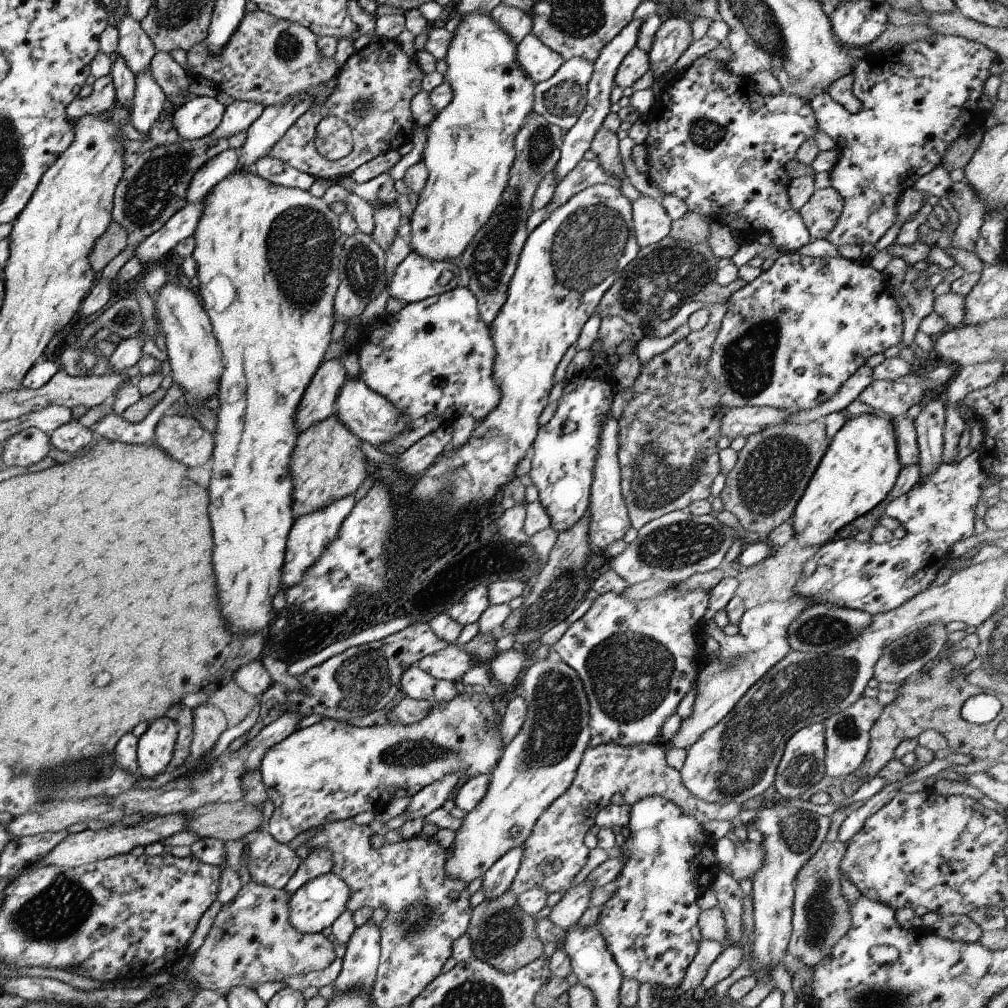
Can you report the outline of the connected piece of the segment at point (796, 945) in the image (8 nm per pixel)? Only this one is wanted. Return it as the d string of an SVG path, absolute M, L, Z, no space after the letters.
M825 842L807 860L794 879L794 896L791 906L791 936L787 944L789 957L801 958L804 966L815 966L825 958L835 940L843 937L849 927L849 904L841 896L839 862L845 856L846 846L841 842Z

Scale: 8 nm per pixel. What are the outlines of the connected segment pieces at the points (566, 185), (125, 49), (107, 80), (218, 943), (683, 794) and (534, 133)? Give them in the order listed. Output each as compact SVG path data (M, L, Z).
M590 156L583 158L581 162L573 169L569 170L561 180L559 184L555 186L553 190L553 196L551 200L547 202L545 206L546 215L549 215L549 212L553 212L555 208L563 206L571 196L581 192L589 186L598 184L598 183L608 183L614 187L620 186L622 181L611 174L607 174L601 164L596 162L596 160Z
M123 14L114 25L118 33L117 50L114 56L119 56L133 75L149 68L154 50L151 40L141 29L140 22L133 20L131 14Z
M106 75L97 78L93 82L91 94L86 98L75 98L67 104L64 112L67 118L81 118L85 114L103 114L103 112L111 112L115 108L116 99L114 98L114 87L112 79Z
M249 880L247 884L240 886L239 892L231 902L223 904L217 912L208 936L205 936L203 944L192 953L192 965L185 968L184 976L190 979L201 990L209 990L216 995L225 998L229 988L243 986L249 990L255 990L255 984L280 982L284 976L287 978L297 974L307 974L327 968L335 959L335 944L331 938L325 938L321 933L302 934L293 928L288 922L289 897L285 890L276 890L257 884Z
M605 742L595 746L595 748L587 747L585 752L583 752L583 756L581 756L581 762L577 766L571 785L561 796L555 798L548 808L545 808L545 812L535 822L530 836L525 840L521 864L519 864L511 887L508 890L511 890L511 893L515 895L522 894L533 888L541 888L541 890L545 890L545 892L550 894L567 891L573 878L587 862L589 850L583 844L586 832L597 825L596 815L605 806L610 805L609 799L617 792L623 796L623 803L629 806L637 802L637 800L645 798L645 796L661 796L661 798L677 804L679 809L686 815L693 816L693 819L701 825L703 822L709 822L709 820L731 821L741 811L741 805L733 804L733 802L713 804L703 802L703 800L691 796L681 783L679 772L665 762L665 752L661 745L657 743L635 744L635 746L623 747L611 744L611 742Z
M534 111L525 116L525 122L517 130L517 136L513 142L515 158L508 173L507 186L501 194L501 202L489 220L475 232L469 245L458 257L459 264L469 275L467 287L477 300L479 318L487 325L495 320L497 312L505 302L507 284L515 271L519 250L528 236L525 231L525 221L531 214L532 196L546 172L555 167L561 146L562 136L557 126L548 124Z

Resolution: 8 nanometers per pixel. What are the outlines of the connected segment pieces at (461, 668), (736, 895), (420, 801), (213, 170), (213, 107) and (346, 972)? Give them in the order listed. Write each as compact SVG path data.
M447 644L443 650L421 658L416 664L435 680L455 682L467 673L476 661L471 658L471 654L461 650L460 645Z
M718 871L714 876L711 886L709 886L717 900L717 907L724 917L726 934L739 944L741 940L742 922L740 920L741 902L745 897L737 881L733 880L725 872Z
M447 774L413 794L409 798L409 804L402 812L405 820L412 821L416 818L423 818L434 810L441 808L447 800L447 796L451 796L457 782L459 786L462 779L461 774Z
M233 148L223 150L213 156L191 176L191 182L189 182L187 190L185 190L185 203L199 202L219 180L223 180L227 174L231 174L237 169L238 158Z
M191 96L173 112L171 126L179 134L180 140L198 140L209 135L225 112L225 106L215 98Z
M368 919L358 928L354 928L353 934L349 936L347 944L344 945L345 954L342 958L341 971L335 981L333 981L333 989L335 994L343 994L343 992L367 992L371 997L371 989L377 974L378 960L380 956L380 936L378 927L373 924L373 920Z

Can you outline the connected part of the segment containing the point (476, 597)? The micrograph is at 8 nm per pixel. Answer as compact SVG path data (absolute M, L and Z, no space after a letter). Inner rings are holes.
M477 584L470 590L467 590L463 596L459 598L447 608L447 616L461 627L476 622L481 616L481 612L488 608L489 600L487 600L487 584Z

